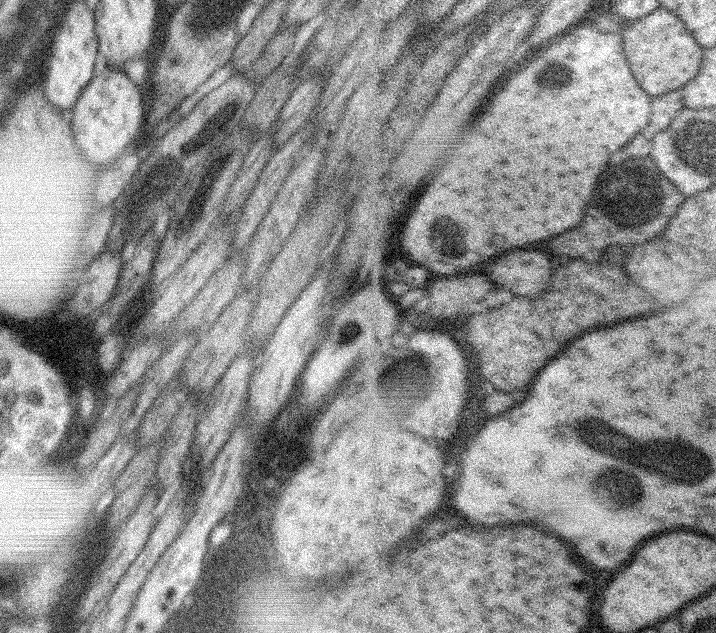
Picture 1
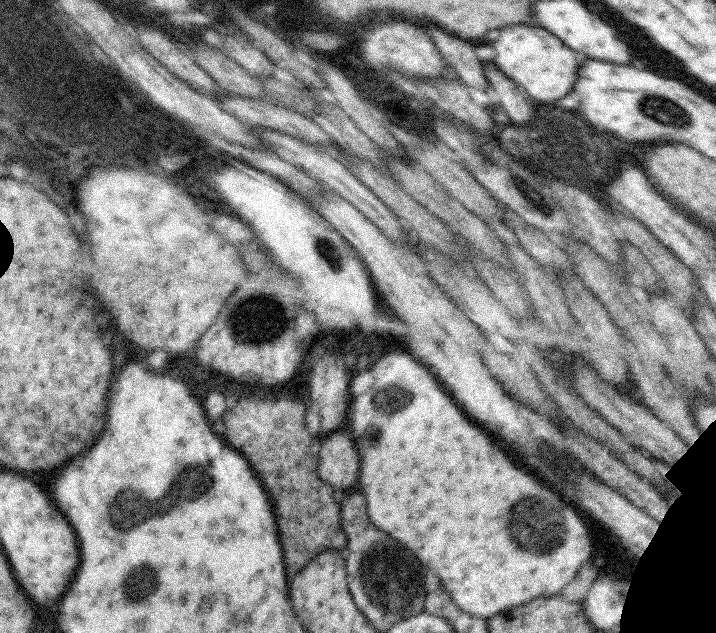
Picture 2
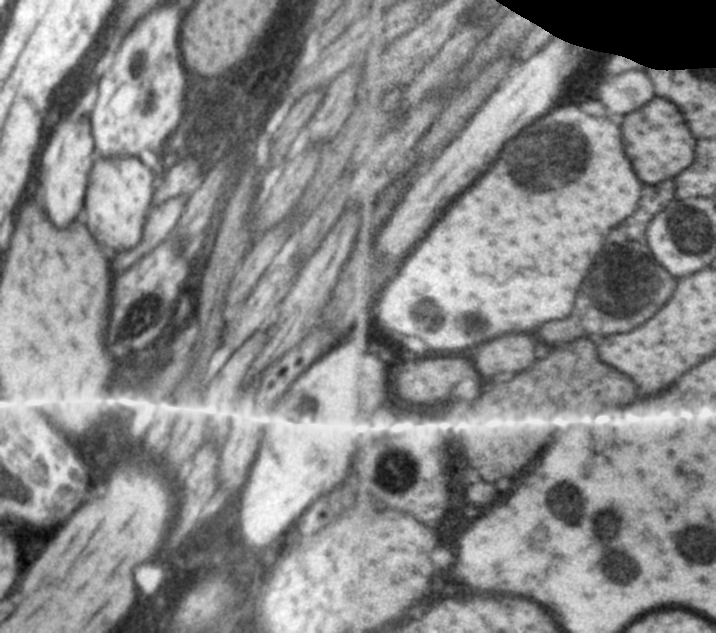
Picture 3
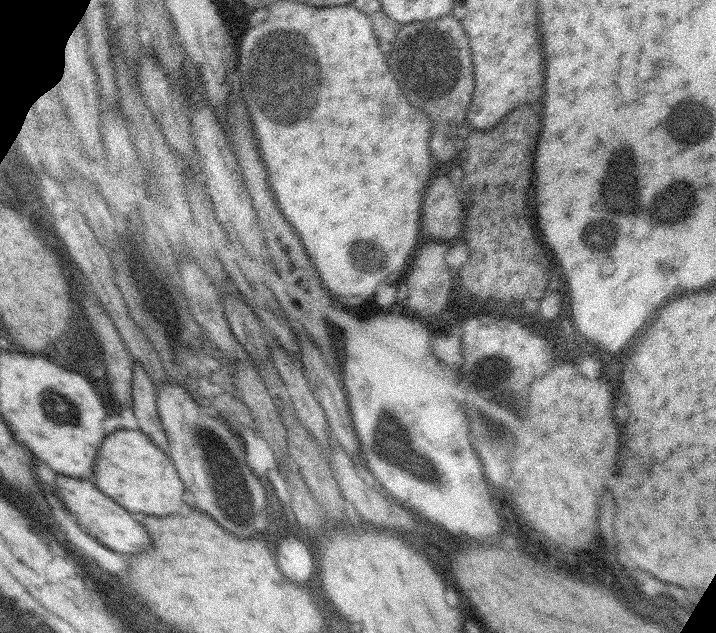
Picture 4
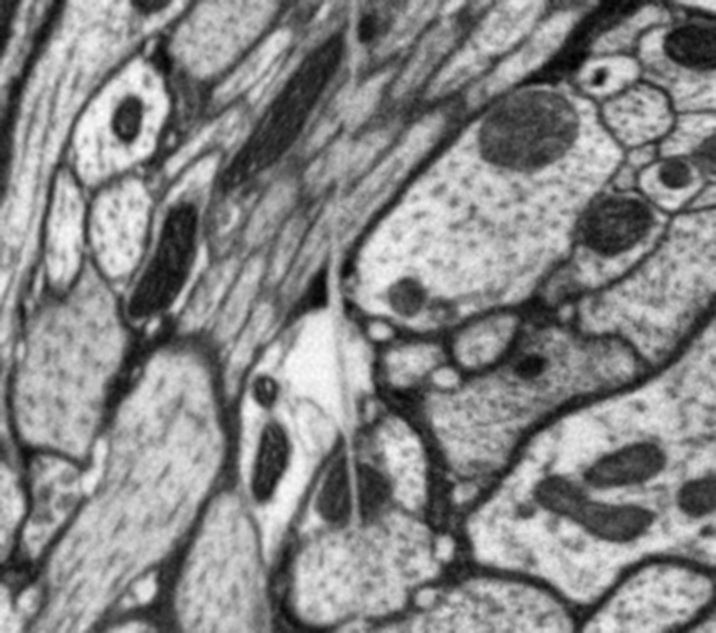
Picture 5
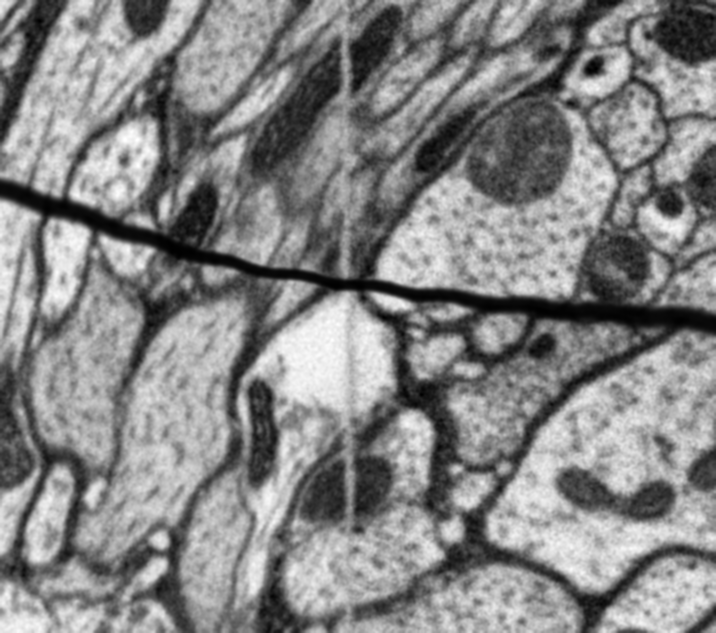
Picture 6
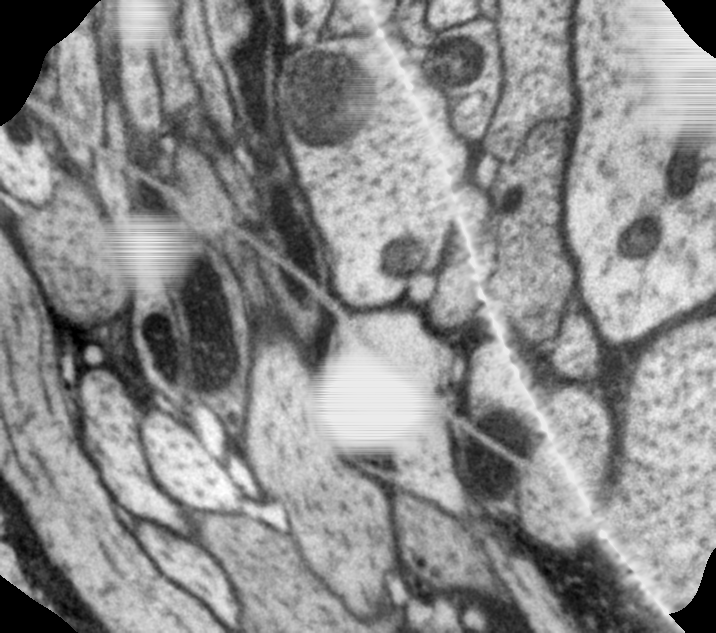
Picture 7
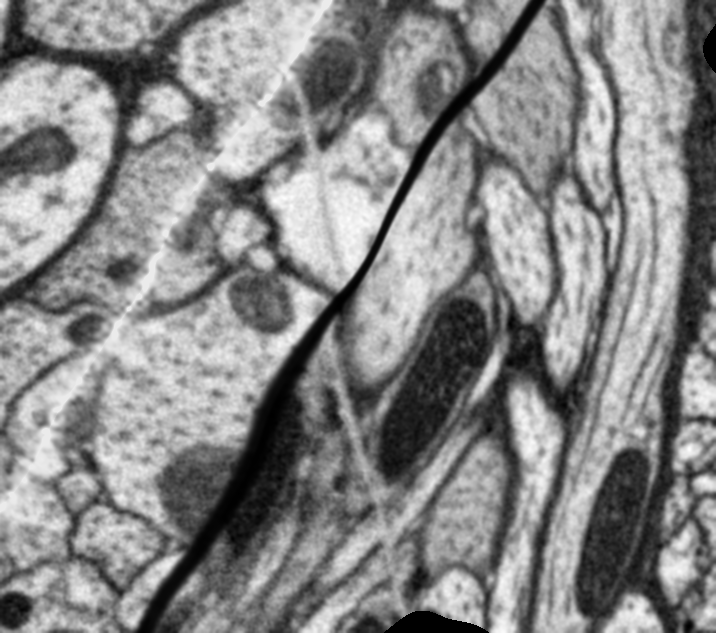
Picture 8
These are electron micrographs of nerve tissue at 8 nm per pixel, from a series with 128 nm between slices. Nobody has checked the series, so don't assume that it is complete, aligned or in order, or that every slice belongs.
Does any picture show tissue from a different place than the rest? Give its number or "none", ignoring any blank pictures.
none

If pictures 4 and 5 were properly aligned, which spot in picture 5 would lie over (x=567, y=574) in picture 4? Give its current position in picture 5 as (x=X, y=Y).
(x=263, y=625)

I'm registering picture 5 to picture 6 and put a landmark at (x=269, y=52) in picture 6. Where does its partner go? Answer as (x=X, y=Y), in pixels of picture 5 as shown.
(x=277, y=32)

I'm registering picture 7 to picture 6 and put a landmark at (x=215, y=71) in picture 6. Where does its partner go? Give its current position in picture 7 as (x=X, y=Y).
(x=79, y=284)

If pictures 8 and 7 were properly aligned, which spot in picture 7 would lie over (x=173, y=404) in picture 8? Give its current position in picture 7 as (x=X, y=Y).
(x=411, y=138)

